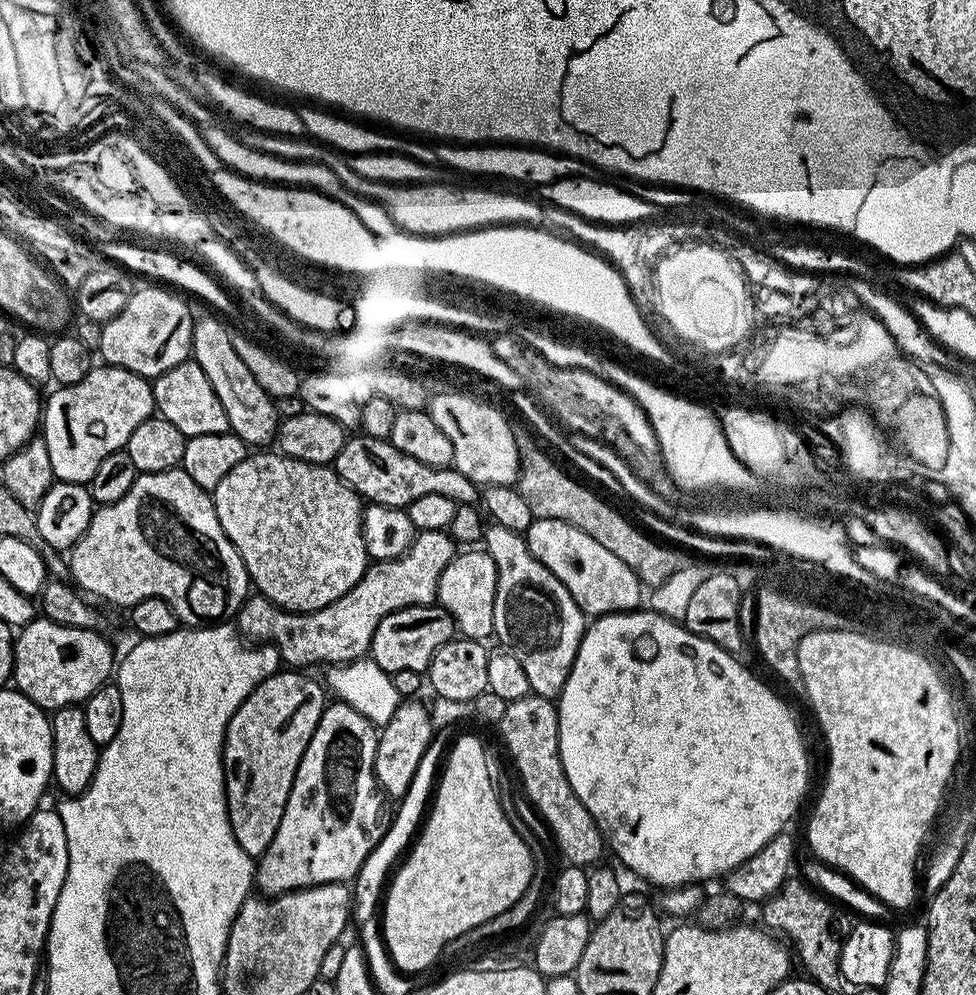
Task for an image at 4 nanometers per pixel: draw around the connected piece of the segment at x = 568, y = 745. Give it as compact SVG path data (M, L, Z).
M651 610L611 612L608 616L595 617L585 627L570 678L566 678L566 686L558 697L560 757L574 794L578 794L586 810L590 810L610 852L634 875L657 884L657 889L681 888L683 884L700 884L715 876L727 877L739 864L758 854L770 838L789 827L788 819L799 810L800 799L808 788L808 752L791 710L750 669L743 668L736 660L739 659L733 653L694 635L683 623L660 613Z

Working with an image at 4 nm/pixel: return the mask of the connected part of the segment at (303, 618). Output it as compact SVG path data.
M426 530L416 532L412 544L400 557L393 560L378 560L369 563L367 570L342 598L330 602L330 606L322 606L322 610L313 612L285 612L283 608L272 603L259 594L249 595L244 605L234 617L235 627L241 637L248 642L271 642L280 651L281 661L296 670L308 670L311 664L335 666L348 664L351 660L358 660L369 655L374 630L378 630L378 622L390 614L403 608L419 608L428 606L436 600L438 582L442 578L442 570L450 566L450 562L458 555L456 540L445 530Z

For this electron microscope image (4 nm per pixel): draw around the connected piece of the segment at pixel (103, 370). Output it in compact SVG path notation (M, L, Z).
M93 366L82 382L55 390L42 408L42 437L57 481L87 485L102 466L102 458L121 451L130 434L154 412L151 383L125 368Z

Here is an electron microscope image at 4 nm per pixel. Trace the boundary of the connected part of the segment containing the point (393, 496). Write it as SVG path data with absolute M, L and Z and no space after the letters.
M363 434L349 435L342 450L338 450L334 467L340 477L368 504L381 504L386 508L407 510L410 502L426 498L426 494L443 494L456 505L475 505L482 496L481 489L455 466L426 466L426 462L418 462L418 458L402 454L402 450L392 445L391 439L379 440Z

